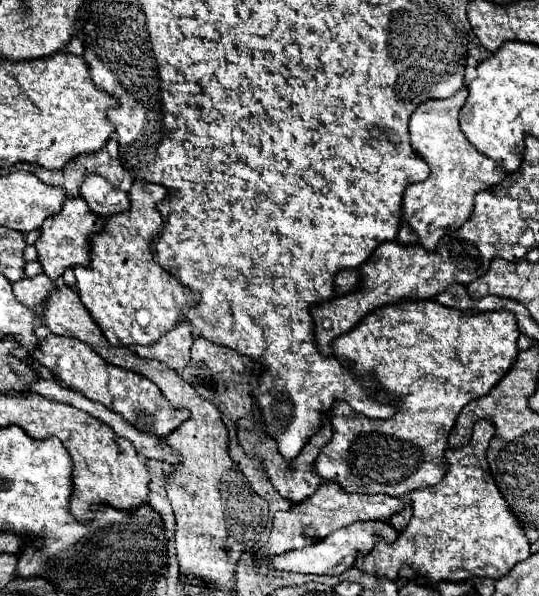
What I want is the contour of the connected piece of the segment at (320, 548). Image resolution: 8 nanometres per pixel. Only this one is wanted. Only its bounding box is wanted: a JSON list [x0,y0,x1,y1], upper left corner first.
[269,521,397,575]

